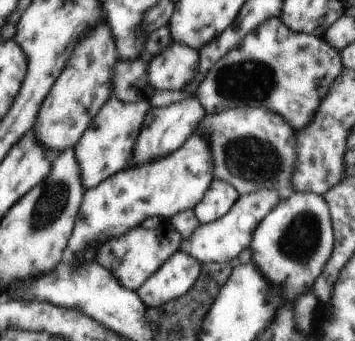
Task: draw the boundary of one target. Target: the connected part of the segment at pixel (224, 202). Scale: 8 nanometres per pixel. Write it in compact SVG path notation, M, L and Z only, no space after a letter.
M213 179L205 195L192 208L193 213L200 224L212 222L229 211L237 196L238 193L231 185L224 181Z

